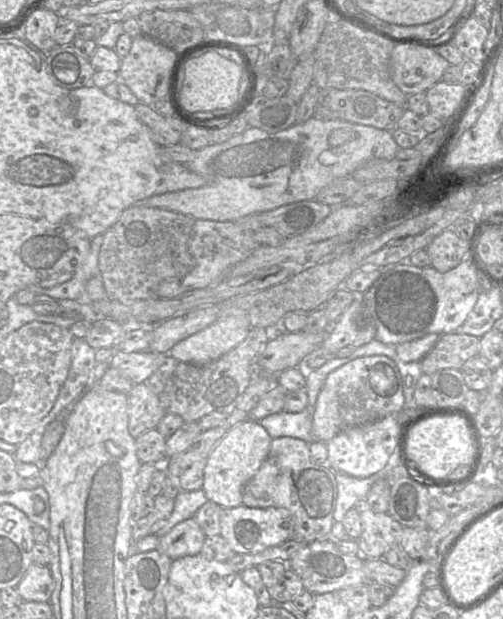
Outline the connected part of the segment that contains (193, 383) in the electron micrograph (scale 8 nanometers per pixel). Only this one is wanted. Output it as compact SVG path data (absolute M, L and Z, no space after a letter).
M251 327L247 337L235 348L206 364L190 364L166 354L164 362L145 381L159 398L166 413L180 415L185 422L198 422L213 412L230 414L237 408L245 390L251 383L249 366L269 342L267 330Z

